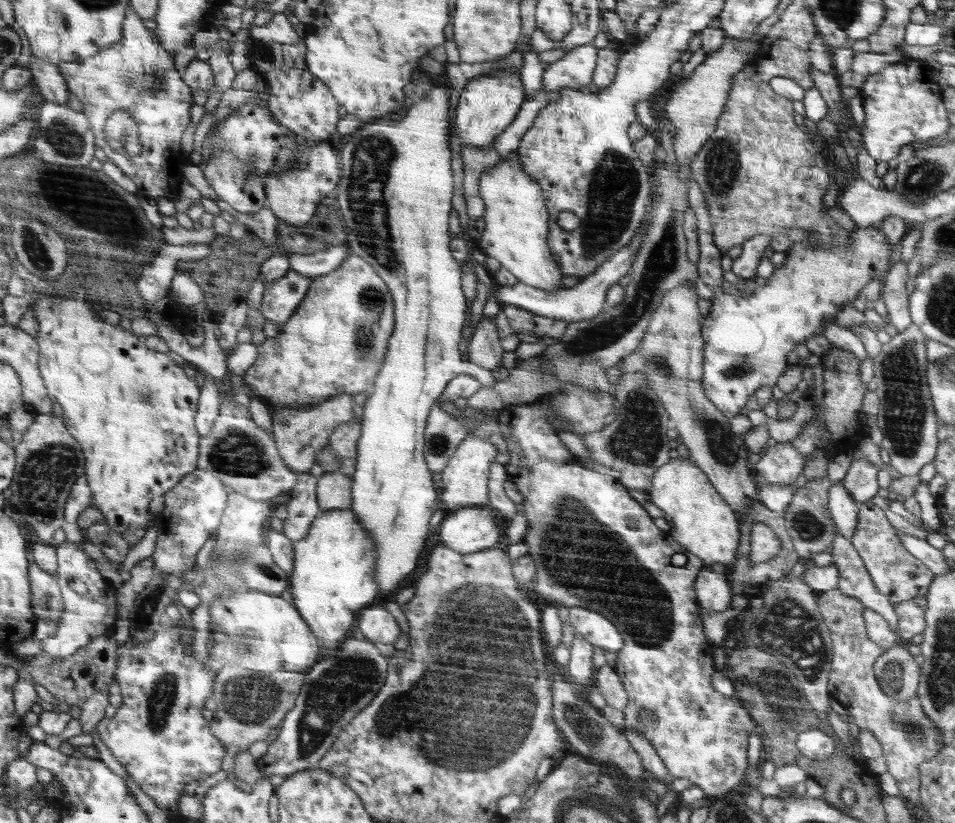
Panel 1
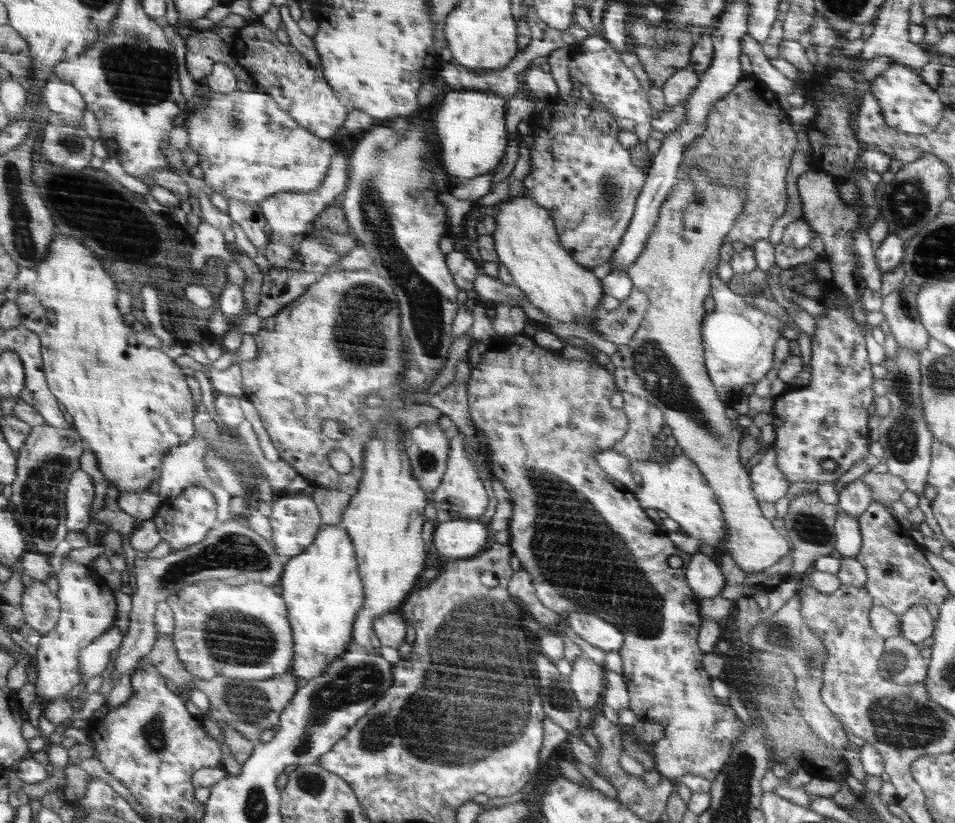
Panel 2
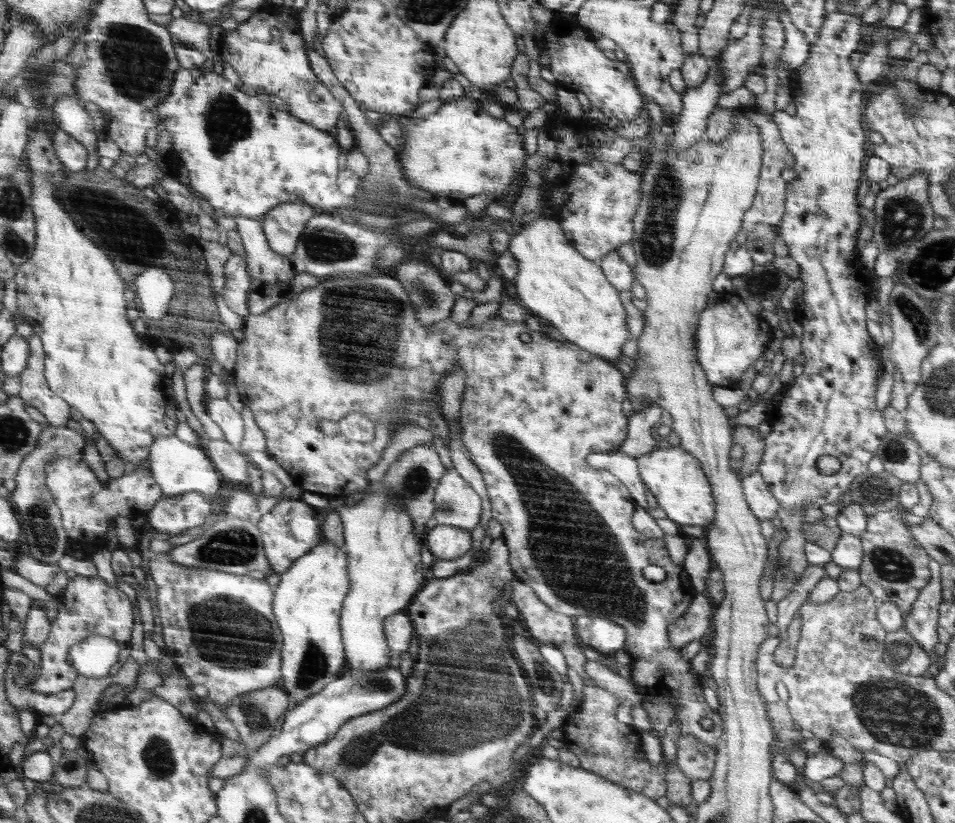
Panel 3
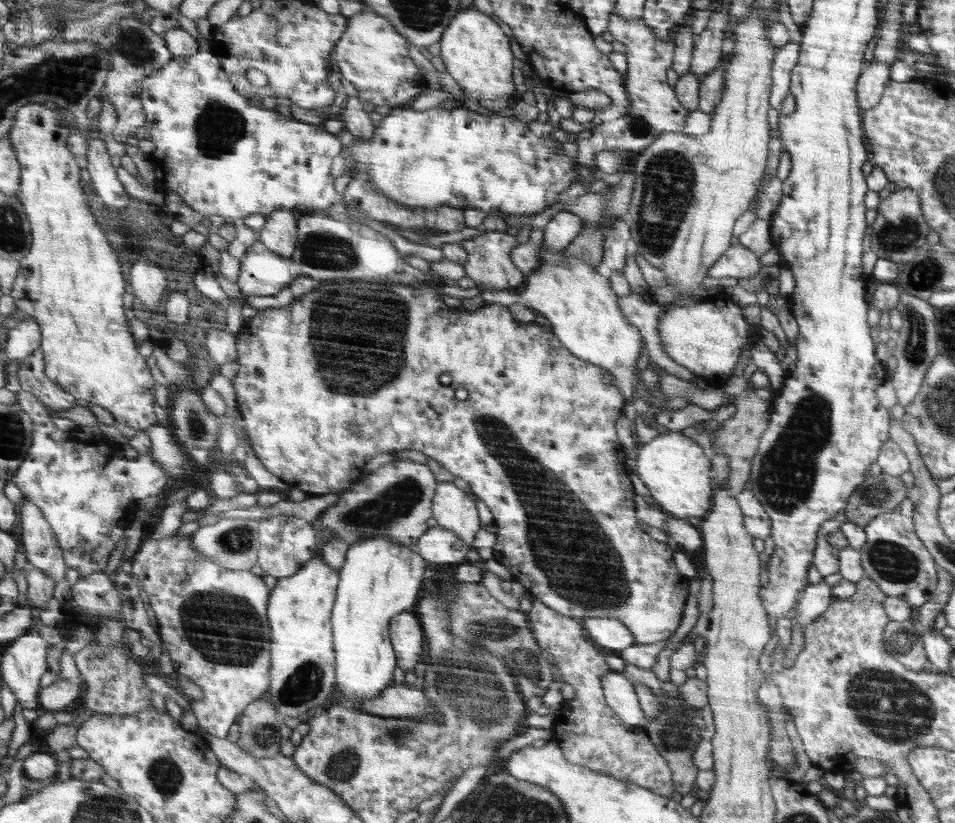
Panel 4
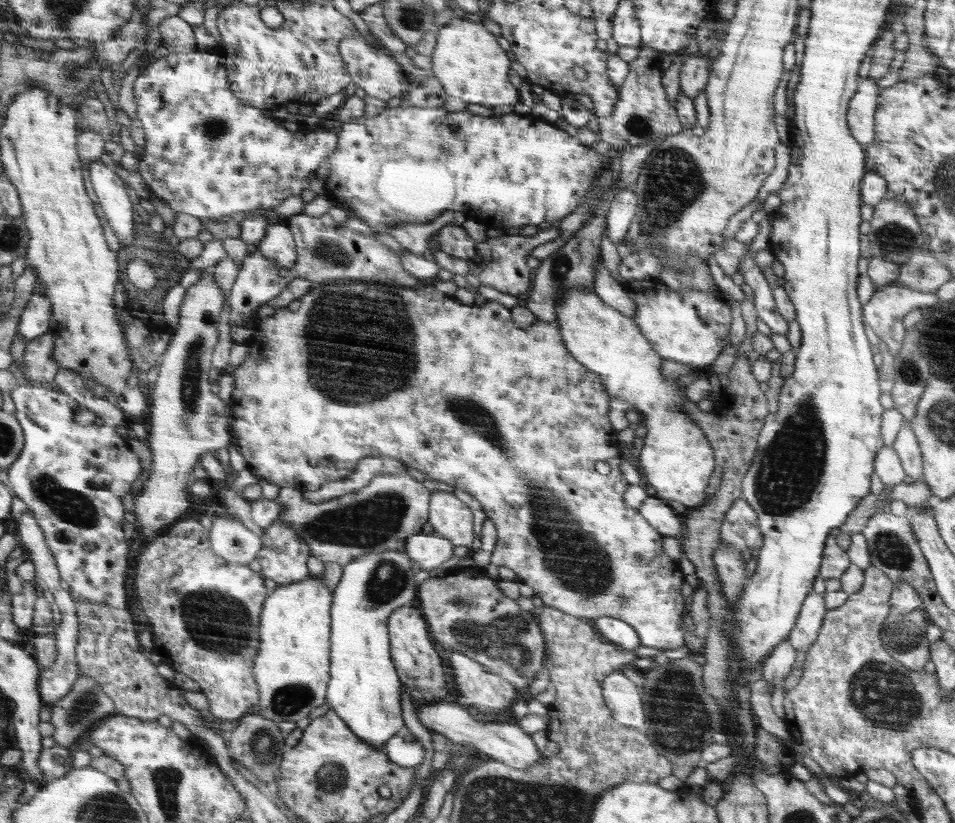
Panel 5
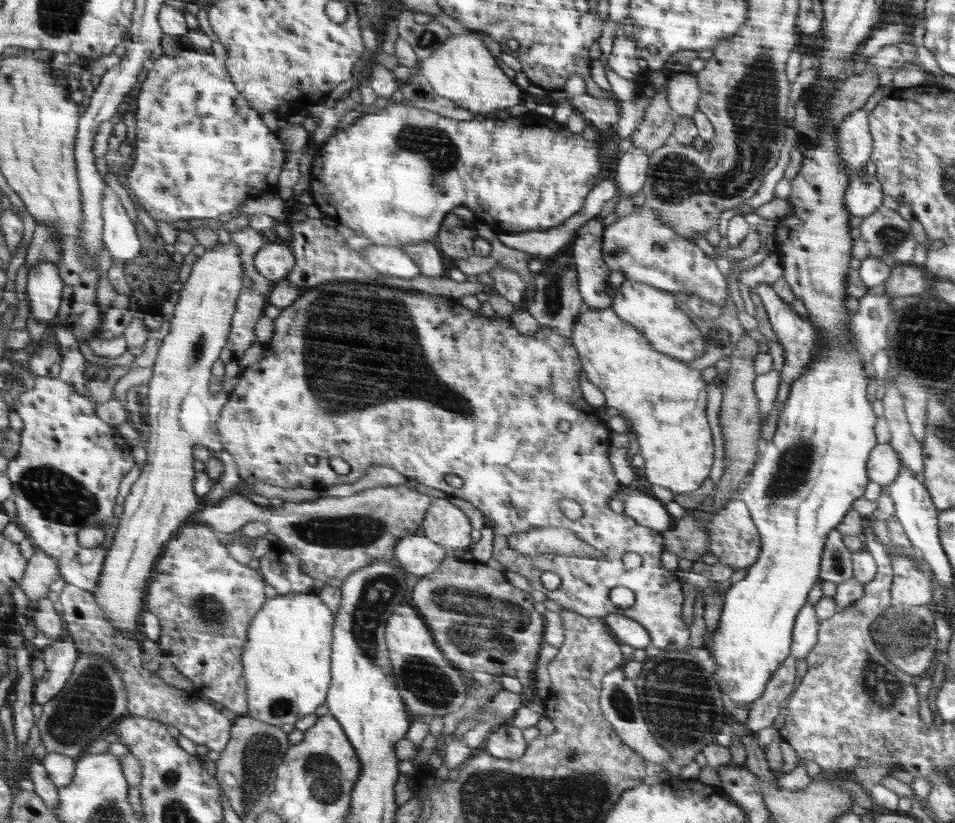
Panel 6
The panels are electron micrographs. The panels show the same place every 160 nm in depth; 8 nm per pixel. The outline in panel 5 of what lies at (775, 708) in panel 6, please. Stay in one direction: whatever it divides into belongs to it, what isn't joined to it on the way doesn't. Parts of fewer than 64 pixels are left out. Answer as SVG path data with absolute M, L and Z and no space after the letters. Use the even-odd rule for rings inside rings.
M788 639L781 640L779 646L769 652L766 661L764 661L762 679L766 679L775 687L780 684L787 677L796 660L796 651Z

